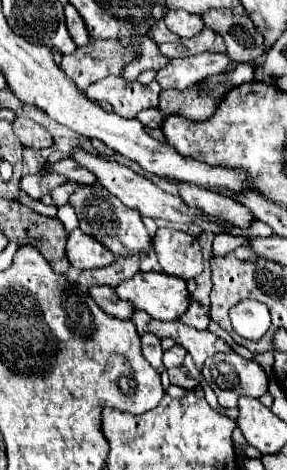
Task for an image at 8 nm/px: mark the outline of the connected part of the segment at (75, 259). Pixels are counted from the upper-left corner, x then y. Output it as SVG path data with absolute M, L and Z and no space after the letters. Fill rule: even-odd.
M80 228L72 230L66 244L66 256L70 264L78 270L92 270L92 268L104 268L114 262L114 254L108 254L100 242L96 242L92 236L84 234Z

